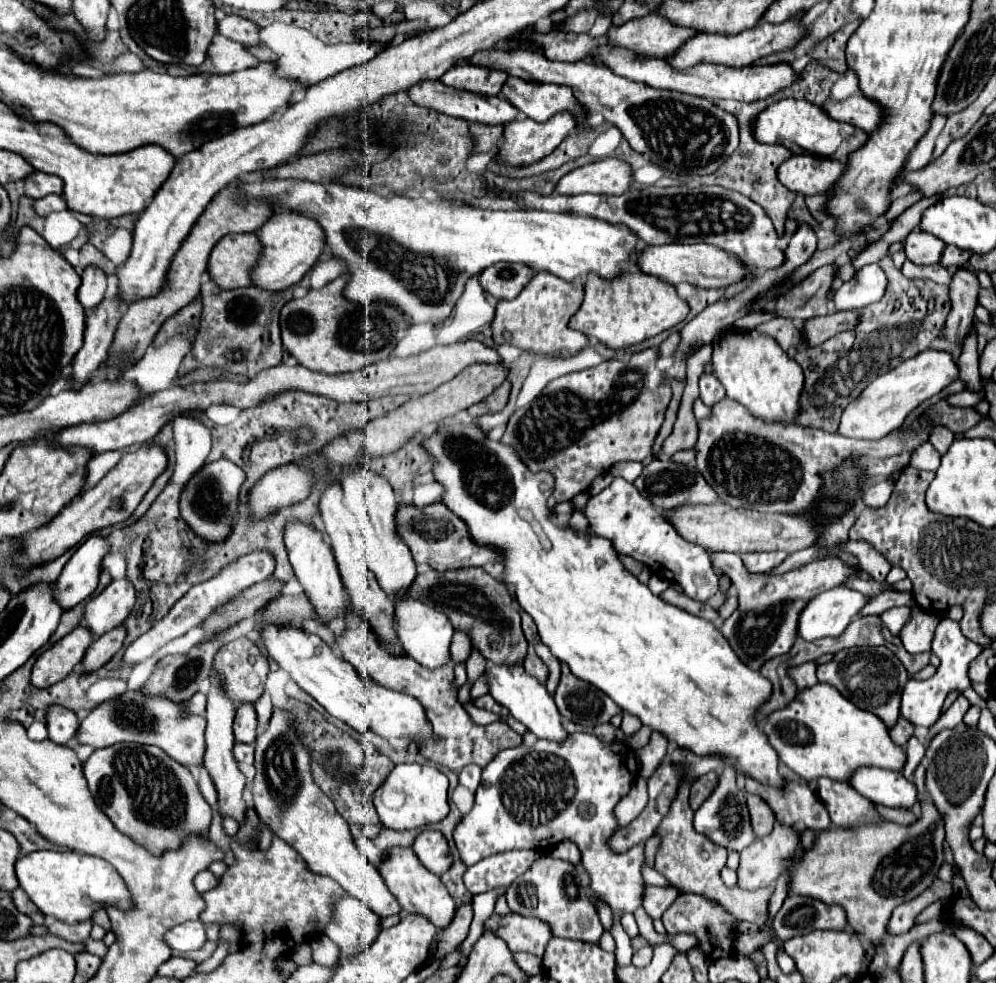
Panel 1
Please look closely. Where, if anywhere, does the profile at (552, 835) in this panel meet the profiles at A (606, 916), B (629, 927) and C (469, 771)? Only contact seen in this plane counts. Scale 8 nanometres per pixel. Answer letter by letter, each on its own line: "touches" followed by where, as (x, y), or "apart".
A: touches (611, 911)
B: touches (621, 924)
C: touches (479, 780)

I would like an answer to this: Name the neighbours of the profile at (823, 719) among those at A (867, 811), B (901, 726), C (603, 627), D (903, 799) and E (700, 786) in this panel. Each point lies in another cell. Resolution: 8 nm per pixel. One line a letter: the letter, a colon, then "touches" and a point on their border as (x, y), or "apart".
A: touches (832, 778)
B: touches (893, 741)
C: touches (769, 742)
D: touches (873, 765)
E: apart

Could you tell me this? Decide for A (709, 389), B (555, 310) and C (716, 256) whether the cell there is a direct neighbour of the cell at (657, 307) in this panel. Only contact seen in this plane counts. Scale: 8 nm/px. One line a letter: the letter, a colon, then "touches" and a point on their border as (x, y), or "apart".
A: apart
B: touches (577, 311)
C: touches (657, 277)

